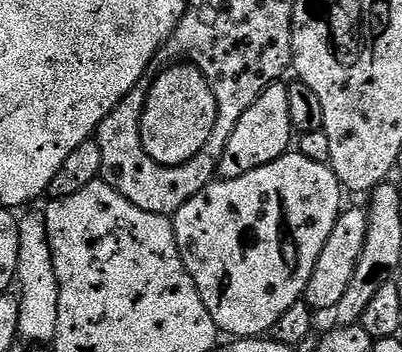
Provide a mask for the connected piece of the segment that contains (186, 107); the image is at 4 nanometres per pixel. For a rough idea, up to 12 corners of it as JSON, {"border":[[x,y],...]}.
{"border":[[166,40],[137,86],[137,140],[159,170],[219,128],[201,64]]}

